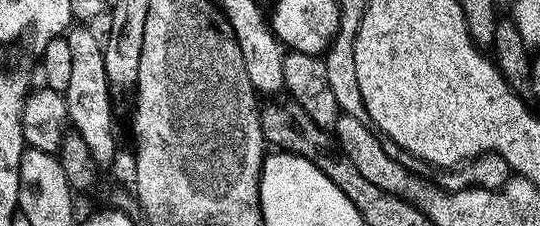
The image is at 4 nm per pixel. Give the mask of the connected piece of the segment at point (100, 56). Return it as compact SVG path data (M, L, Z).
M76 26L67 33L73 68L70 73L70 86L63 92L68 107L71 127L82 143L89 148L97 165L108 164L116 156L116 136L112 133L112 100L114 93L108 83L104 46L99 44L85 26Z

